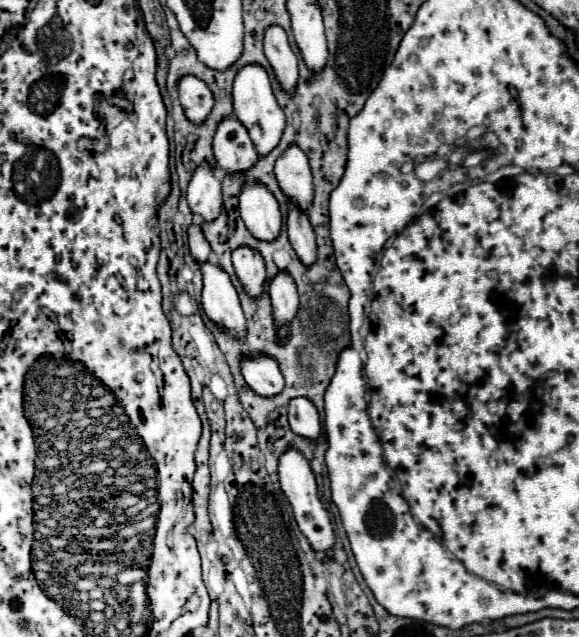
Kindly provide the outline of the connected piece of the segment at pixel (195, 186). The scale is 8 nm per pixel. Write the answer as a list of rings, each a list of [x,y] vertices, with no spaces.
[[[203,164],[195,170],[189,188],[187,188],[187,204],[193,214],[201,216],[203,222],[213,222],[221,208],[221,180],[209,164]]]

